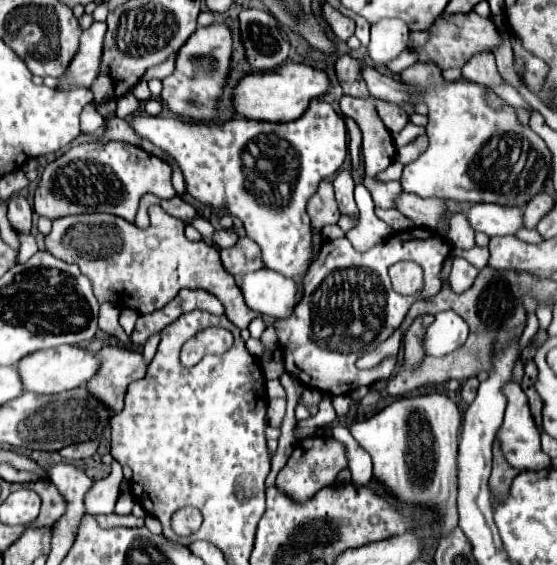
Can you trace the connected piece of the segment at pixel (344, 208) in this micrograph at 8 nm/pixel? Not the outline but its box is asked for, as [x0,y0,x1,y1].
[333,171,357,215]

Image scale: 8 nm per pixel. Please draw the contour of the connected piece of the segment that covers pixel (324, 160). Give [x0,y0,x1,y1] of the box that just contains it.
[129,99,347,277]

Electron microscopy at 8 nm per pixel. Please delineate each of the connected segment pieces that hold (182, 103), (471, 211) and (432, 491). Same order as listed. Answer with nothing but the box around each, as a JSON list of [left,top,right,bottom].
[[163,23,233,123],[463,205,523,237],[351,393,461,529]]

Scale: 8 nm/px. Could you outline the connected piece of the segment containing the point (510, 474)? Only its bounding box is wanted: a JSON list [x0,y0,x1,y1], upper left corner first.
[489,439,519,493]

